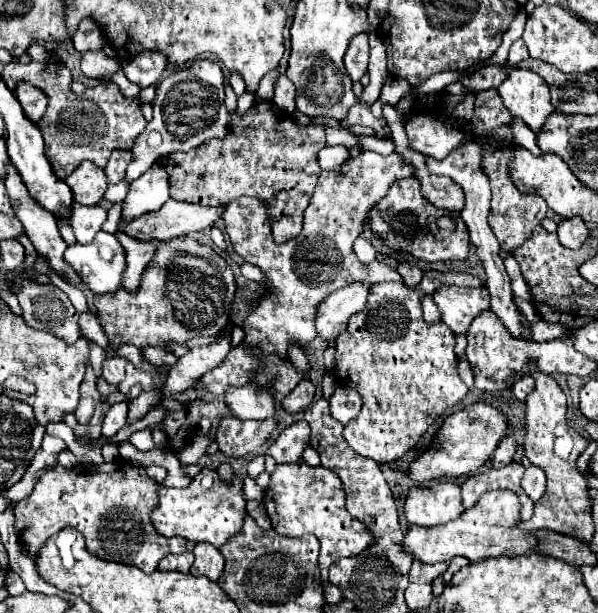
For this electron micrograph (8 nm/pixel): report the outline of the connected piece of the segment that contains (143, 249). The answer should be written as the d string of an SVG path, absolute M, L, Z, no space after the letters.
M117 233L117 239L123 245L125 255L127 255L127 267L123 273L123 287L129 291L139 289L141 275L155 253L155 245L151 241L141 241L141 239L129 237L125 233Z

